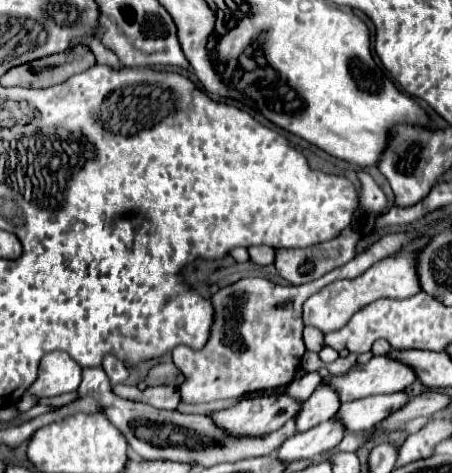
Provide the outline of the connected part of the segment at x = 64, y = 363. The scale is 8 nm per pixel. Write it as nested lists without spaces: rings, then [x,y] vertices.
[[[51,352],[41,360],[37,382],[21,396],[17,408],[21,412],[35,406],[37,398],[49,398],[63,392],[75,392],[81,384],[81,366],[65,352]]]

